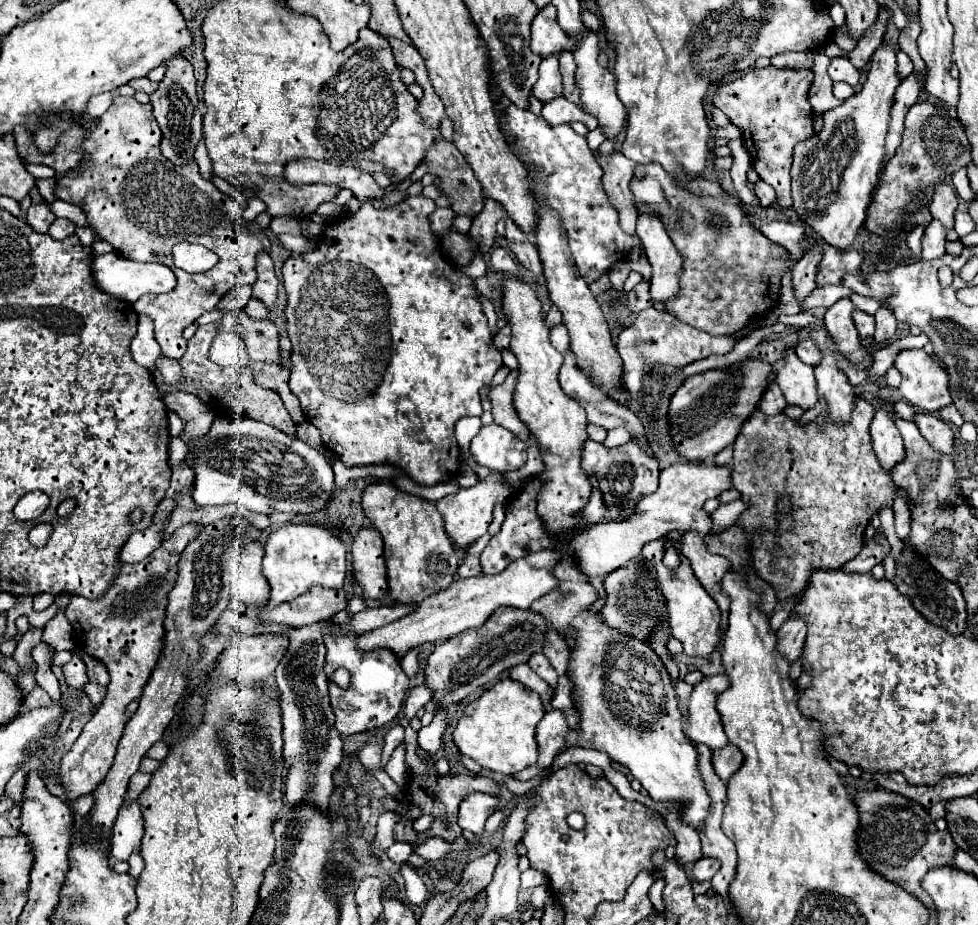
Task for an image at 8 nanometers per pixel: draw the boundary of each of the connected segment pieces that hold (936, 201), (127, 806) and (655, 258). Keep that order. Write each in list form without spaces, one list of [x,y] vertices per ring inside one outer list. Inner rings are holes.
[[[947,184],[937,186],[937,190],[933,194],[933,202],[929,206],[931,216],[937,218],[937,220],[941,220],[943,226],[949,230],[949,228],[953,228],[955,208],[957,208],[957,194],[953,192],[953,188],[947,186]]]
[[[127,796],[121,804],[117,822],[113,826],[113,842],[111,842],[111,854],[117,860],[127,860],[129,854],[139,848],[143,838],[143,814],[141,814],[141,802],[139,796],[129,802]]]
[[[639,212],[637,236],[641,238],[647,258],[653,266],[651,298],[655,302],[665,302],[679,292],[681,256],[673,248],[673,242],[667,236],[659,214],[655,212]]]

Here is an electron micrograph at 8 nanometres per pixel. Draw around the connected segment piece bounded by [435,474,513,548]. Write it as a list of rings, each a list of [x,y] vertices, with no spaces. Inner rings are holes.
[[[491,474],[489,478],[477,482],[473,488],[461,488],[459,492],[437,500],[437,502],[435,502],[437,512],[443,516],[445,524],[449,524],[449,538],[451,538],[453,546],[457,546],[457,548],[467,548],[467,546],[471,546],[477,538],[481,538],[481,536],[487,532],[489,524],[491,524],[495,502],[505,500],[505,498],[509,498],[511,494],[513,494],[513,488],[509,488],[509,486],[503,482],[503,476],[501,476],[501,474]]]

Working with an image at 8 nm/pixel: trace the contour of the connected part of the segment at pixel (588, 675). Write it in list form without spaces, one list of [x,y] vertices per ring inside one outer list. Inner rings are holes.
[[[567,556],[555,566],[555,576],[559,578],[559,588],[549,592],[547,596],[541,596],[531,604],[531,610],[541,612],[547,616],[553,626],[559,630],[559,634],[565,634],[569,626],[577,628],[577,642],[575,648],[571,648],[571,660],[569,660],[569,678],[573,682],[573,700],[579,704],[581,714],[581,728],[577,732],[569,730],[567,734],[567,748],[569,746],[583,746],[593,748],[599,752],[607,752],[611,760],[627,766],[635,780],[643,784],[643,788],[649,792],[649,798],[653,802],[669,802],[677,804],[681,812],[681,820],[701,830],[703,820],[707,818],[711,810],[711,798],[705,790],[701,772],[699,772],[699,754],[695,746],[685,738],[683,734],[683,714],[679,708],[679,700],[675,694],[675,686],[671,680],[671,674],[667,672],[665,664],[659,660],[659,654],[645,646],[643,642],[629,638],[621,634],[615,628],[609,628],[601,622],[599,614],[589,614],[587,608],[597,600],[595,588],[589,584],[589,580],[575,568],[573,560]],[[613,696],[613,710],[607,704]]]

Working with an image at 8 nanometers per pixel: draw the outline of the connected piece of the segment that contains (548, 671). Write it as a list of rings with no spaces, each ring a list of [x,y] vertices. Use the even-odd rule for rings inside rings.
[[[535,654],[535,658],[529,658],[529,666],[531,666],[531,670],[537,674],[537,676],[541,676],[551,688],[555,688],[557,686],[557,672],[555,672],[555,668],[551,666],[551,662],[549,662],[549,658],[545,656],[545,654]]]

